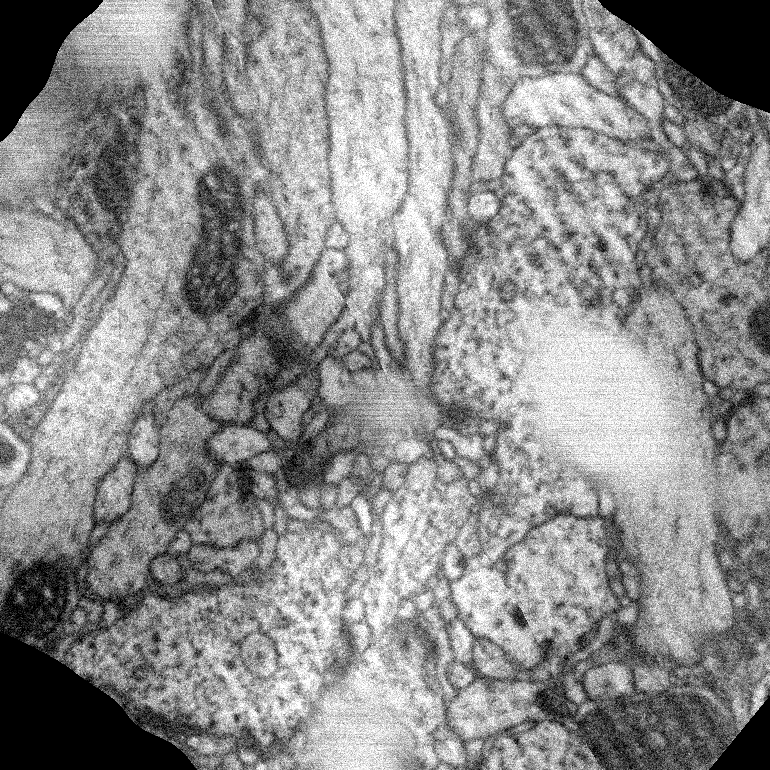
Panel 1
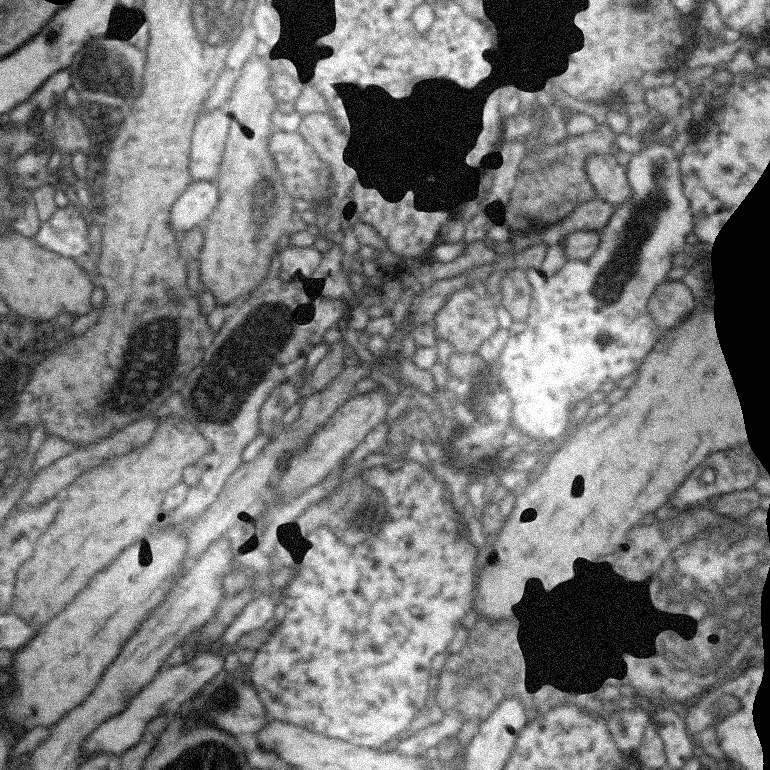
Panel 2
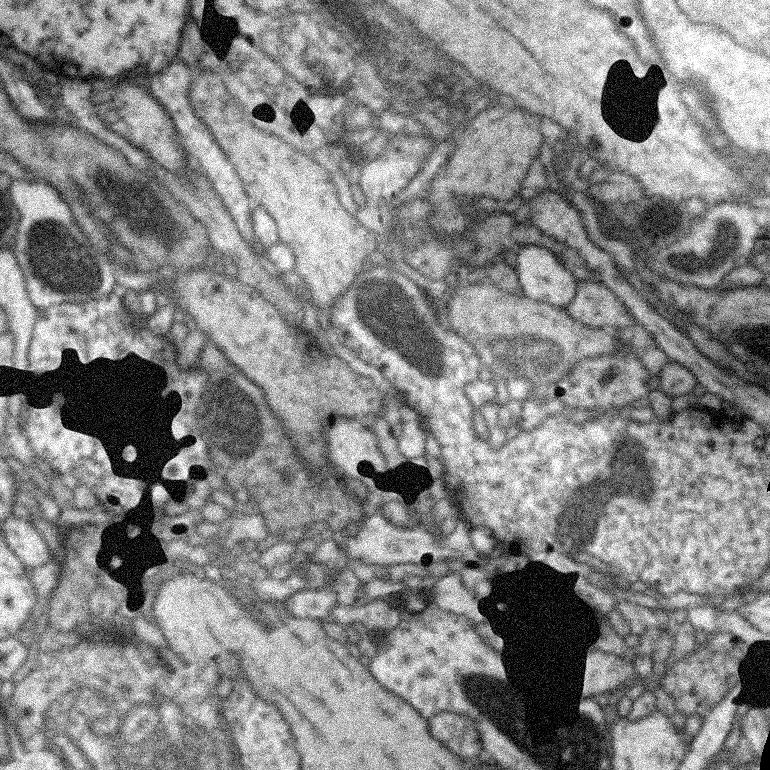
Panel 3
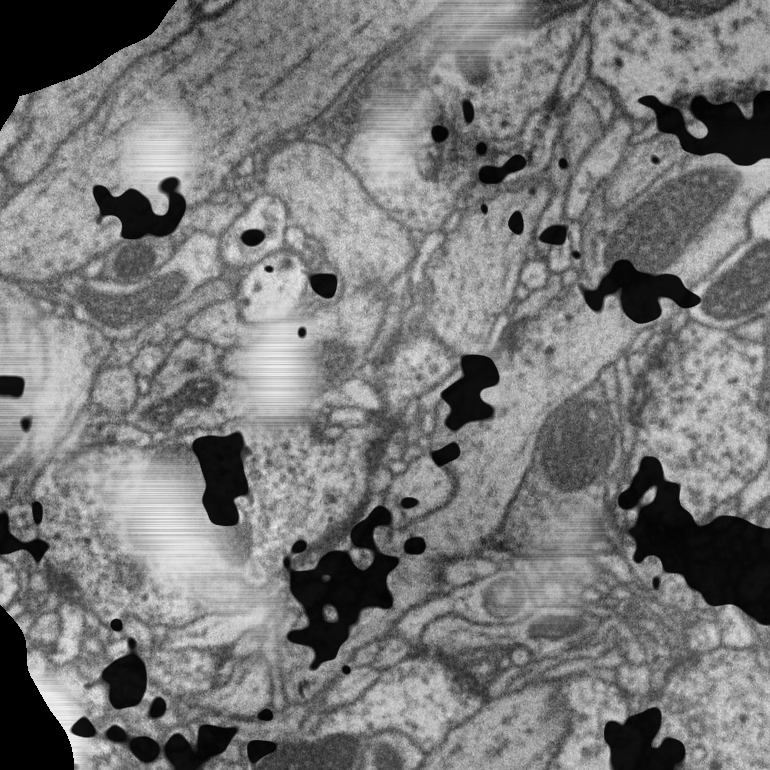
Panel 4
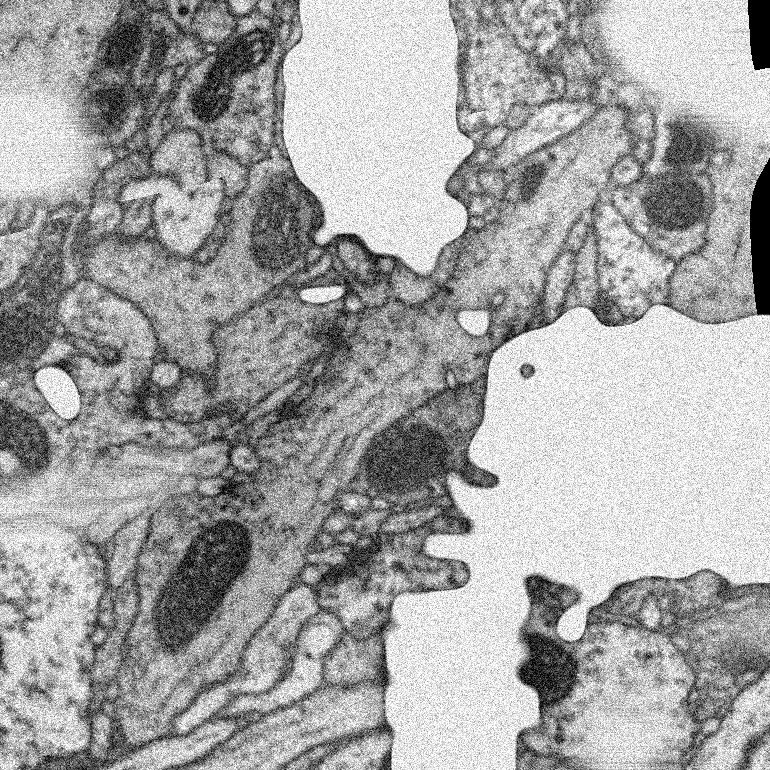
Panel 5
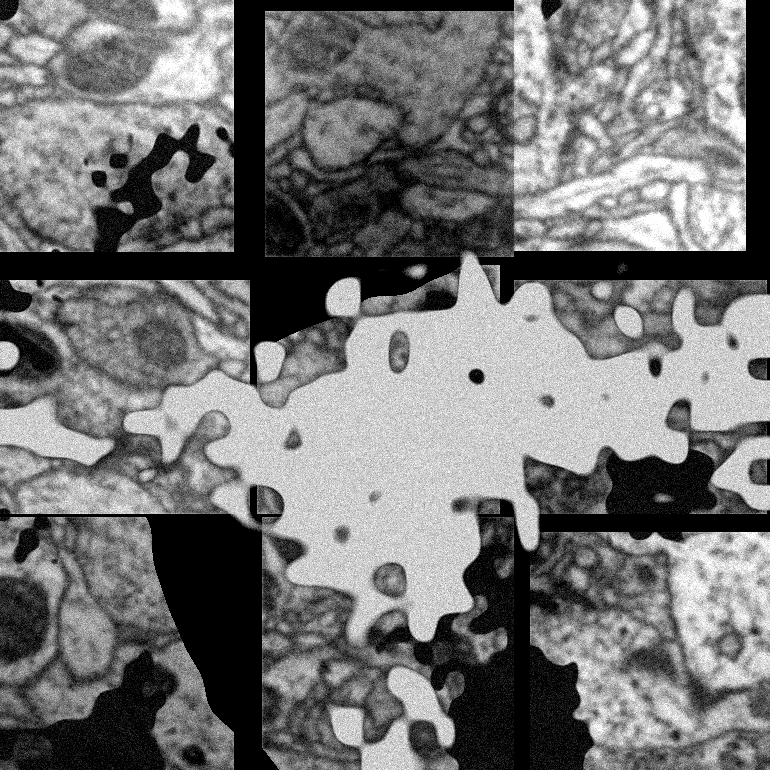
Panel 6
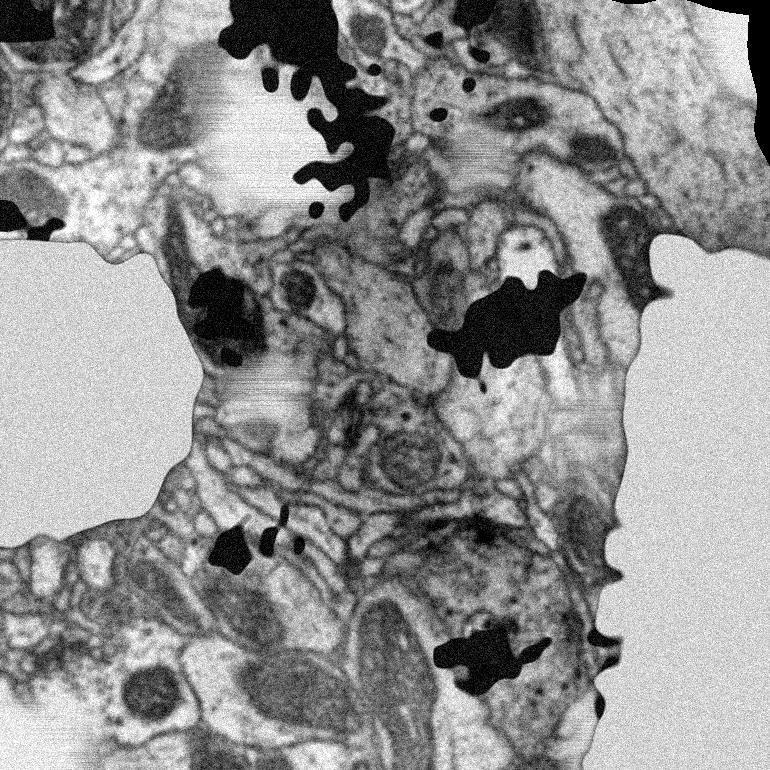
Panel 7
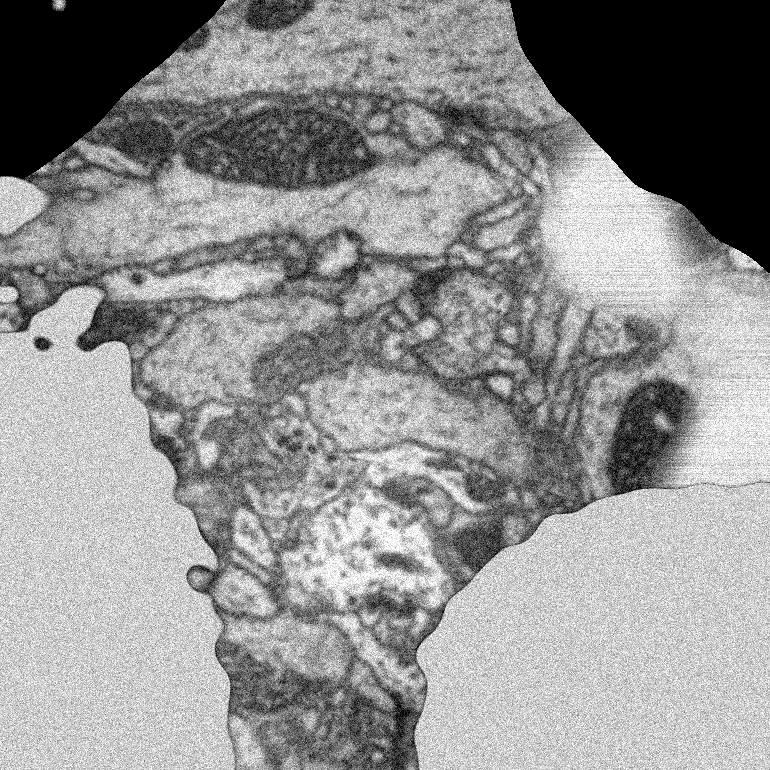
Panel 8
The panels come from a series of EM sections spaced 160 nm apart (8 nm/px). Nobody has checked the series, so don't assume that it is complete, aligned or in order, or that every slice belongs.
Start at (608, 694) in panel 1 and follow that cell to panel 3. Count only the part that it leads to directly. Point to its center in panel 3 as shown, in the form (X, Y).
(459, 731)

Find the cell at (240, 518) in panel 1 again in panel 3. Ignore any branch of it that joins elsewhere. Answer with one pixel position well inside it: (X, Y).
(618, 378)

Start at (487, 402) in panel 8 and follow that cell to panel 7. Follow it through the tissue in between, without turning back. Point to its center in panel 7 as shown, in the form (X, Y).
(388, 332)

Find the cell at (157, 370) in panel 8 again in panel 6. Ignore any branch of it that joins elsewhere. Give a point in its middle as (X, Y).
(430, 73)

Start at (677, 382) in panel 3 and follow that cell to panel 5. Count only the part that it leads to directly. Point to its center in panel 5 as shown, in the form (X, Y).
(212, 23)

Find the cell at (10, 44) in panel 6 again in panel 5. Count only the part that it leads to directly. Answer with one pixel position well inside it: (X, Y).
(317, 638)

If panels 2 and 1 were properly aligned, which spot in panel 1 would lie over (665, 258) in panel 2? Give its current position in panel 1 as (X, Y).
(541, 680)

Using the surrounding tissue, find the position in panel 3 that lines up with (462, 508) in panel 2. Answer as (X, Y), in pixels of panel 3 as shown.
(224, 523)

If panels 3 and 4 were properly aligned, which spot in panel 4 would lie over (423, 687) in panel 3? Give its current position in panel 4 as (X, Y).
(433, 728)

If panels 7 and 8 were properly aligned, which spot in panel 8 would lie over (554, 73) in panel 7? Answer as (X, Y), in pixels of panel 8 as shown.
(495, 139)

